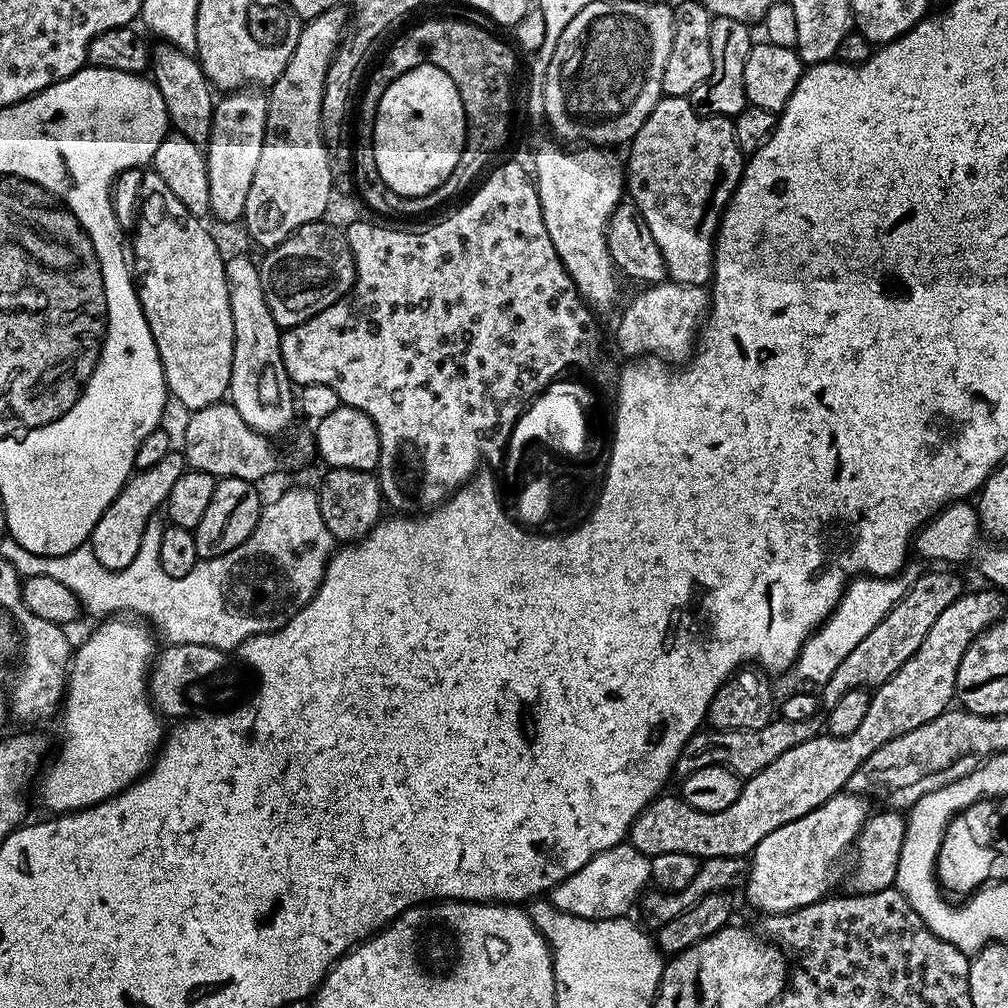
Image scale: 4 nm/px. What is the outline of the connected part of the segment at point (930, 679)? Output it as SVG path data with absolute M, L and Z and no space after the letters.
M965 591L938 615L922 646L887 682L872 692L870 710L866 710L866 718L862 718L854 734L809 735L802 746L786 750L786 754L770 762L766 770L747 777L738 799L726 806L726 810L699 812L675 795L661 795L646 805L632 823L631 844L649 858L658 854L690 854L704 860L715 856L747 857L766 834L778 830L778 826L786 826L786 822L802 818L802 814L810 814L810 810L822 806L837 792L845 791L850 774L854 774L874 750L949 711L951 704L948 703L953 703L956 695L958 662L962 662L962 654L978 634L1006 612L1005 597L999 591L988 591L992 592Z

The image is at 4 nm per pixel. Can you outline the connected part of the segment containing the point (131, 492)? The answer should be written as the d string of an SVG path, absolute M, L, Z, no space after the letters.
M173 450L168 452L166 458L162 458L157 465L141 469L129 477L122 491L95 524L88 539L92 553L102 566L106 566L112 572L117 572L119 569L125 569L134 560L134 555L138 554L138 547L141 545L146 525L153 519L155 511L167 503L171 487L185 470L186 461L183 453Z

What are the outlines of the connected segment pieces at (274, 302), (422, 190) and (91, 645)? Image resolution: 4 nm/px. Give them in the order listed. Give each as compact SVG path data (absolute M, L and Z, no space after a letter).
M324 223L302 226L277 248L267 249L264 260L259 261L266 306L270 306L270 314L274 314L274 322L282 330L298 326L334 306L334 302L351 292L356 280L358 262L352 256L345 233Z
M436 64L406 70L402 78L394 78L386 86L386 94L378 102L373 148L379 183L399 196L425 196L438 190L458 166L467 133L464 98L454 86L454 78Z
M108 618L97 624L100 625L93 630L92 637L81 648L79 645L75 649L68 674L66 691L62 701L62 713L64 712L64 717L60 720L60 732L64 737L60 740L60 753L53 758L52 765L48 769L46 769L47 767L43 769L42 775L38 780L38 785L40 784L40 800L52 811L49 812L52 814L80 812L83 808L100 804L102 801L110 799L111 796L125 792L130 785L135 784L152 767L166 739L166 728L164 732L163 726L160 725L162 723L162 717L156 711L151 696L148 695L148 673L154 659L154 647L152 648L153 633L150 631L149 625L136 618Z

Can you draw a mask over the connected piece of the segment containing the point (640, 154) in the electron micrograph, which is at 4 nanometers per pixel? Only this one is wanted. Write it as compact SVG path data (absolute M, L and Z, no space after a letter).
M661 95L626 151L626 192L631 203L642 210L642 219L646 226L650 226L650 234L654 234L654 242L658 242L658 250L662 250L668 280L673 284L704 288L712 279L712 249L716 247L720 219L746 163L746 157L734 138L732 120L727 116L700 115L687 96Z

